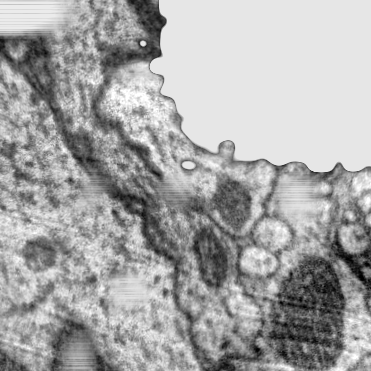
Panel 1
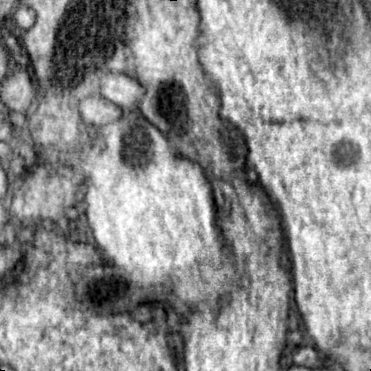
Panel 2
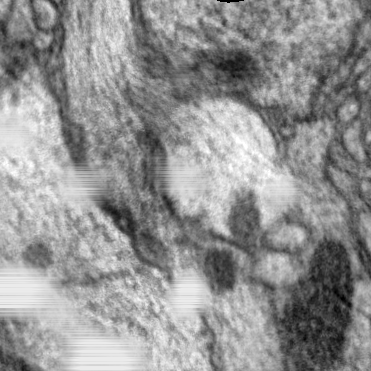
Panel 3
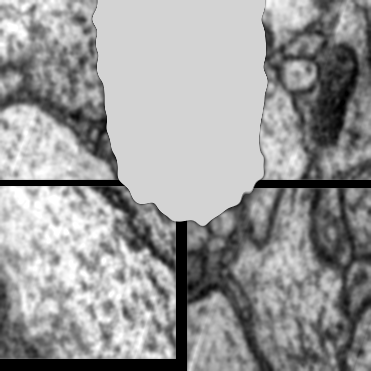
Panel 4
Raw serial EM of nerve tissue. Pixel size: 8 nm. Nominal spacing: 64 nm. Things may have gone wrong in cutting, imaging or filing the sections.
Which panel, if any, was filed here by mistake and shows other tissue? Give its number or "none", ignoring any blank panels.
none

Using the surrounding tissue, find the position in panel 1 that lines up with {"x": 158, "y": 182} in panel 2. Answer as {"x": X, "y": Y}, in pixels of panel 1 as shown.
{"x": 209, "y": 179}

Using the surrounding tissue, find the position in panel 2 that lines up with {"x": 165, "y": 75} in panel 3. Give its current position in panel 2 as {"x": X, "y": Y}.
{"x": 176, "y": 301}

